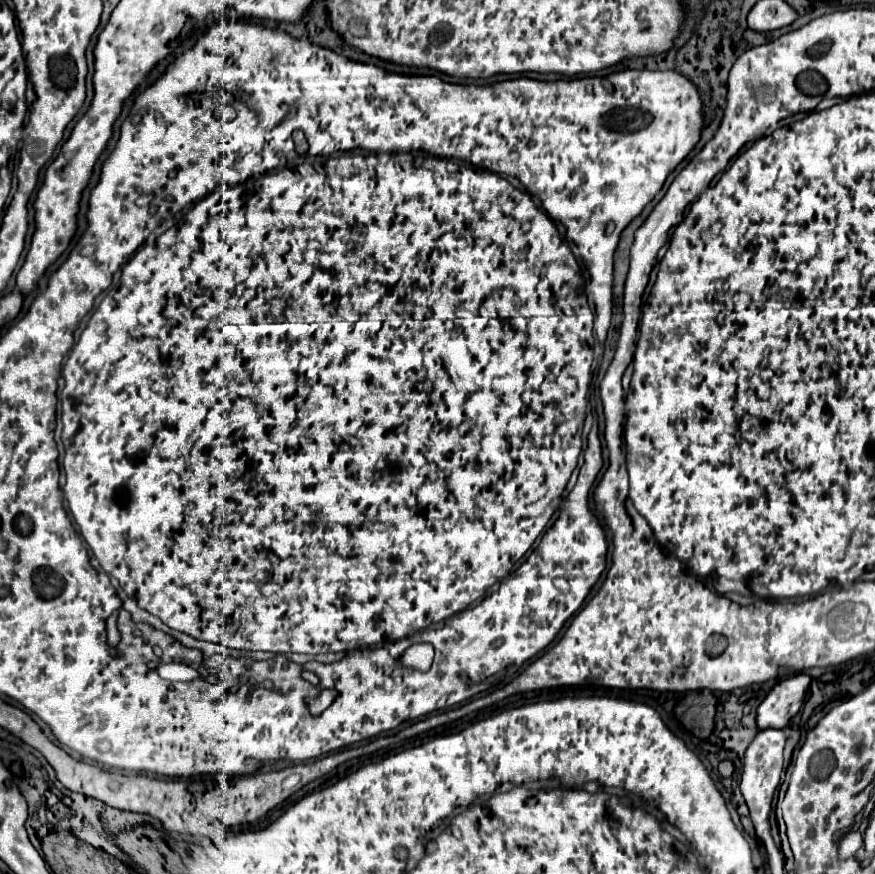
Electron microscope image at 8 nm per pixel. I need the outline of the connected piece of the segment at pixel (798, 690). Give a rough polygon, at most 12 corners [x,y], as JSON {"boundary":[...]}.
{"boundary":[[811,677],[779,681],[757,709],[757,727],[783,729]]}

